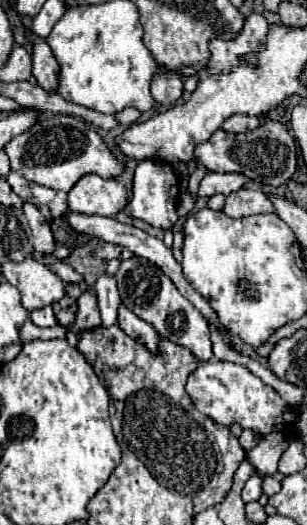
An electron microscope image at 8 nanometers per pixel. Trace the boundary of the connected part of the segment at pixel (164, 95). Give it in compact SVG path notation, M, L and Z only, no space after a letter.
M159 71L151 81L151 95L161 105L173 105L181 99L183 81L173 71Z

